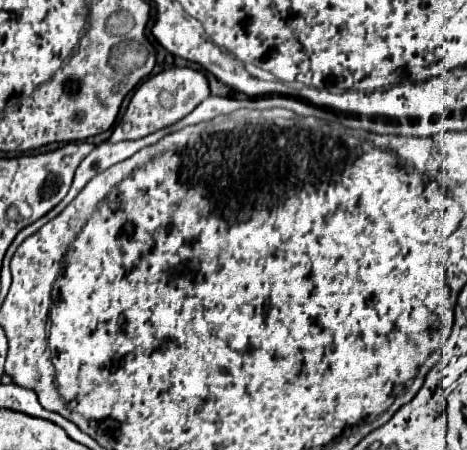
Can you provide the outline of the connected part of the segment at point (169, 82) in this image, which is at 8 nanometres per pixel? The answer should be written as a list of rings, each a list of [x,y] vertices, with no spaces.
[[[171,68],[161,74],[155,74],[147,78],[139,88],[133,92],[133,98],[123,114],[123,118],[117,122],[111,142],[121,140],[139,140],[143,136],[149,136],[165,126],[171,126],[173,122],[179,122],[185,114],[189,114],[193,108],[199,106],[209,96],[209,84],[207,78],[191,68]]]

